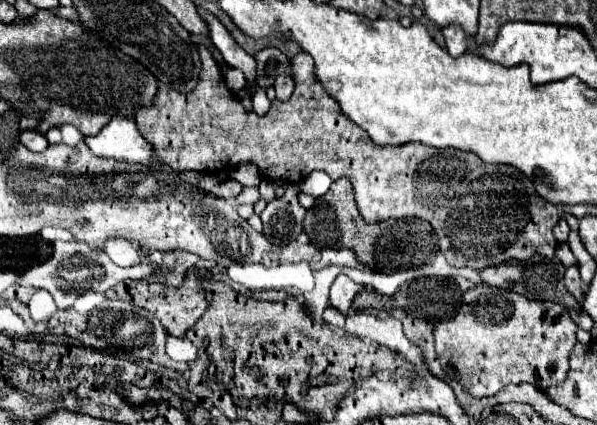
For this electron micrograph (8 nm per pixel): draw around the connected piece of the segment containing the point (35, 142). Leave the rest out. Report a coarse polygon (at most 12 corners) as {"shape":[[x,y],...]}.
{"shape":[[25,129],[19,139],[31,151],[43,151],[49,143],[43,133]]}

